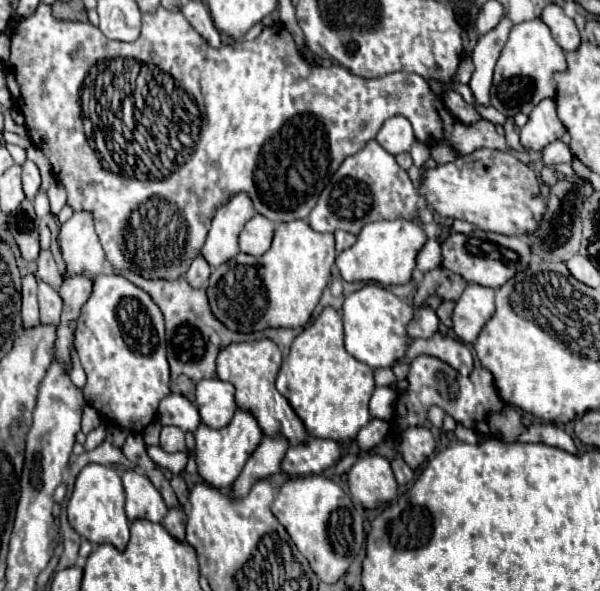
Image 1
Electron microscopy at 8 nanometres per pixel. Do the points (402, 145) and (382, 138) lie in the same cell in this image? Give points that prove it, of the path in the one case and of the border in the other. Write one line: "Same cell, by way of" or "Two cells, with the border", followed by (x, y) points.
Same cell, by way of (387, 135)

